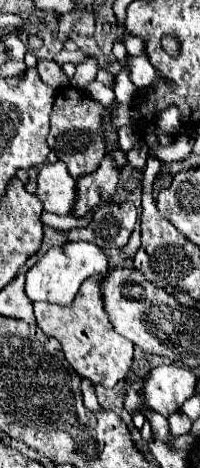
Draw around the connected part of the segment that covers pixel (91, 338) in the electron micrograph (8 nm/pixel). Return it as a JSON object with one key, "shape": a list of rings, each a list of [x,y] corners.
{"shape":[[[99,275],[83,281],[79,297],[69,307],[35,303],[35,317],[41,331],[55,337],[61,343],[65,359],[77,371],[77,375],[87,377],[93,385],[115,387],[131,369],[133,363],[133,343],[115,333],[111,321],[107,321],[103,301],[99,295]]]}

